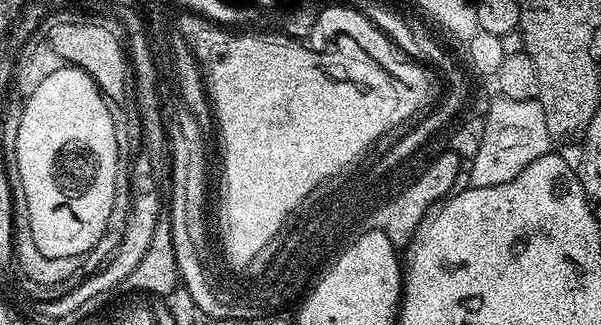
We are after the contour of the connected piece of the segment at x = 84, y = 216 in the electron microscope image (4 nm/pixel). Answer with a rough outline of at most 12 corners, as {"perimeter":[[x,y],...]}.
{"perimeter":[[48,75],[16,142],[40,249],[88,254],[122,167],[92,76]]}

